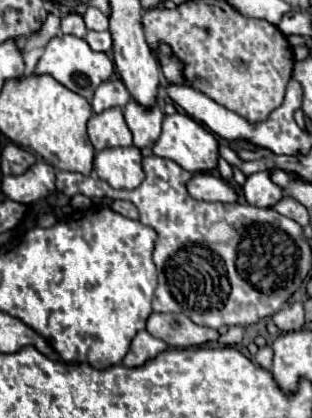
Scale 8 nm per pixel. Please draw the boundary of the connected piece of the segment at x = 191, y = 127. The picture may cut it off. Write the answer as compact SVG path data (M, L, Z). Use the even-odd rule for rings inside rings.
M183 113L165 115L161 137L153 145L153 155L171 159L179 167L183 167L183 169L187 169L191 173L203 173L203 171L215 169L217 167L217 157L219 157L215 135L209 129L205 129L203 125L199 125L197 121L193 121L191 117L183 115Z

